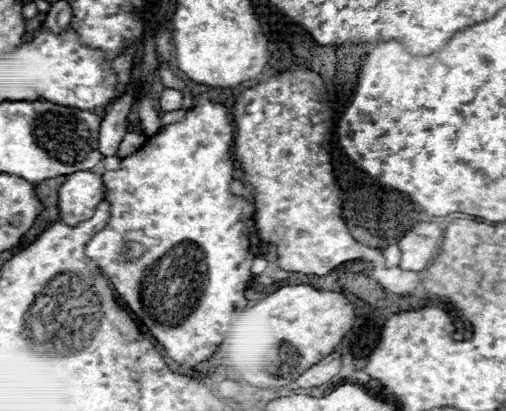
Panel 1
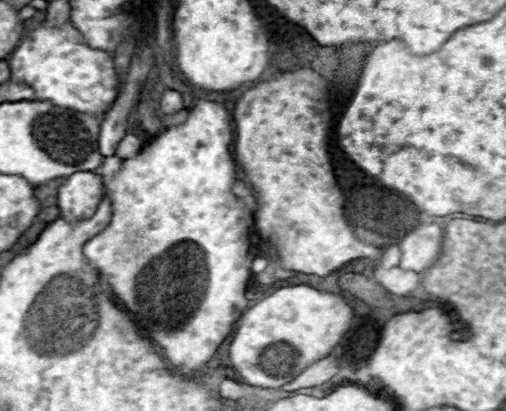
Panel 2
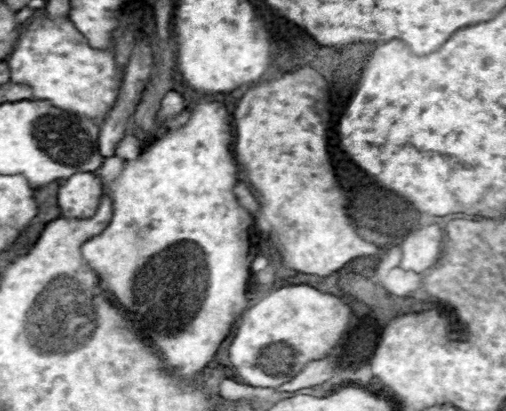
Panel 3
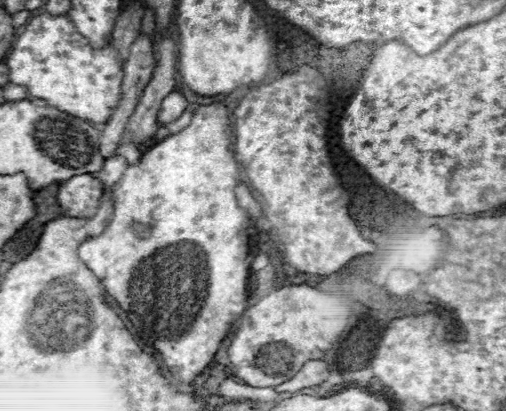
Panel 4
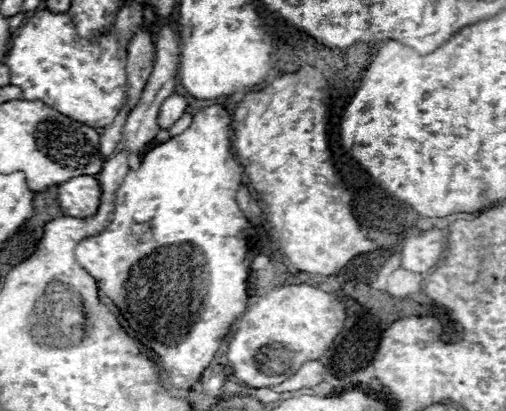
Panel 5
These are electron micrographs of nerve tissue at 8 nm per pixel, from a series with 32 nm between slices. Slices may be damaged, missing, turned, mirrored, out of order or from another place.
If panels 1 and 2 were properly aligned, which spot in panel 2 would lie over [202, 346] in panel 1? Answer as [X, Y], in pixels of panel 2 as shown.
[202, 346]

